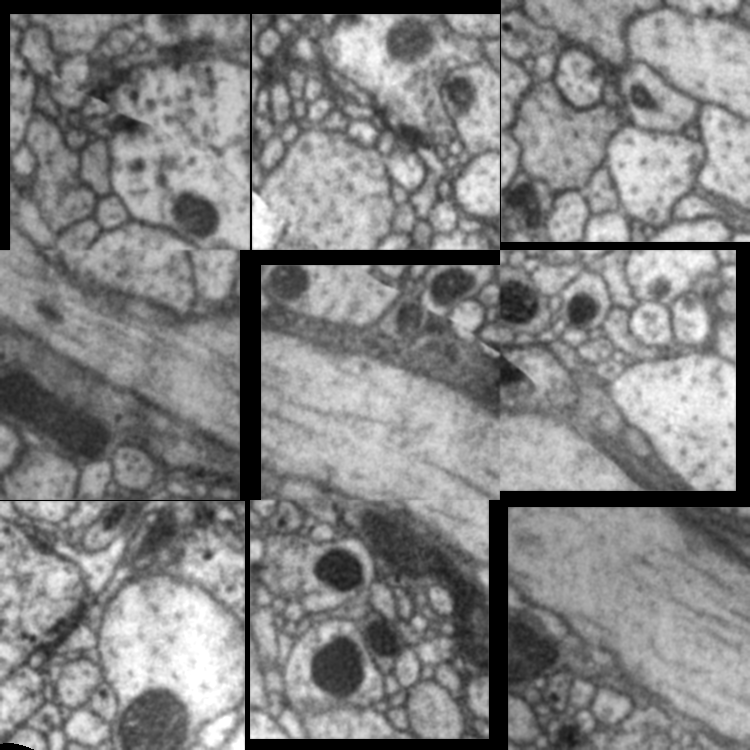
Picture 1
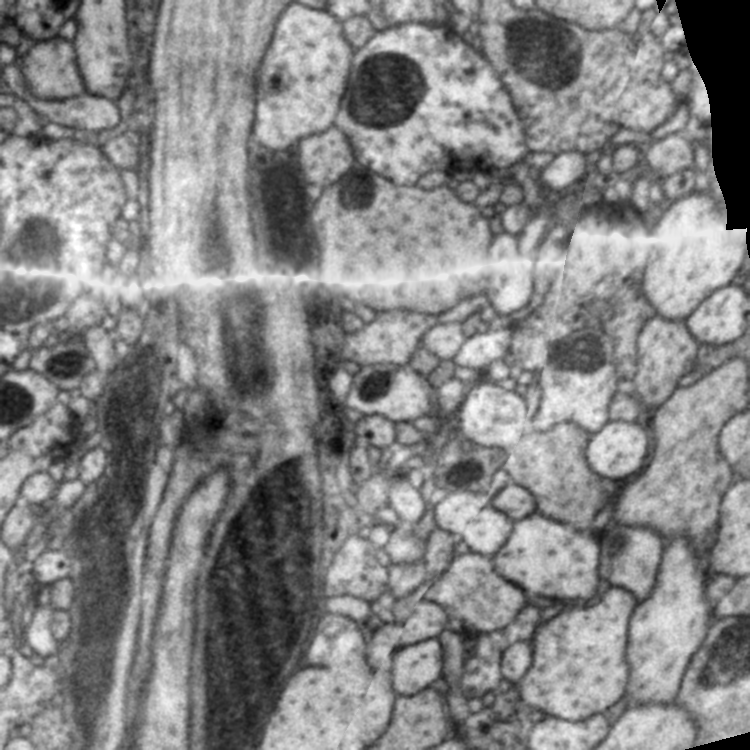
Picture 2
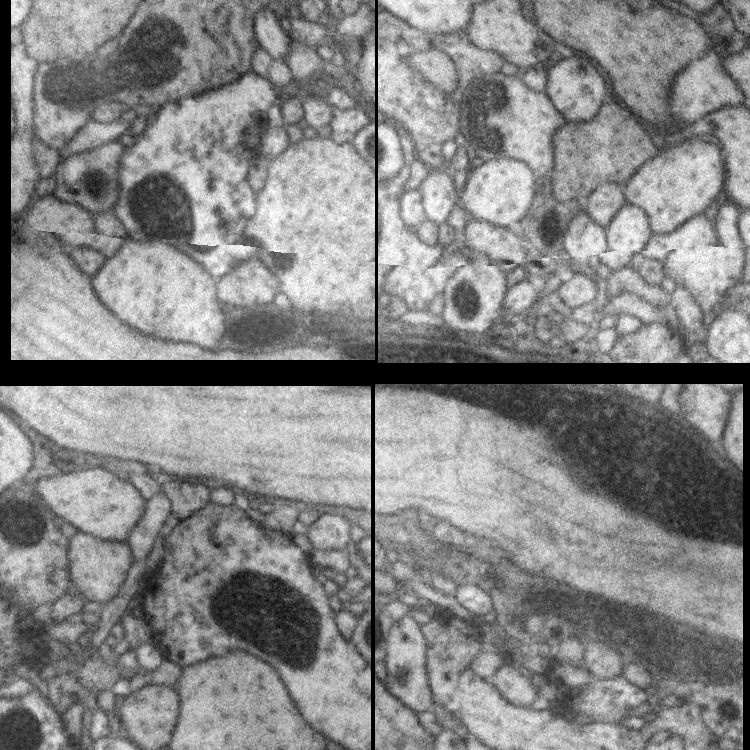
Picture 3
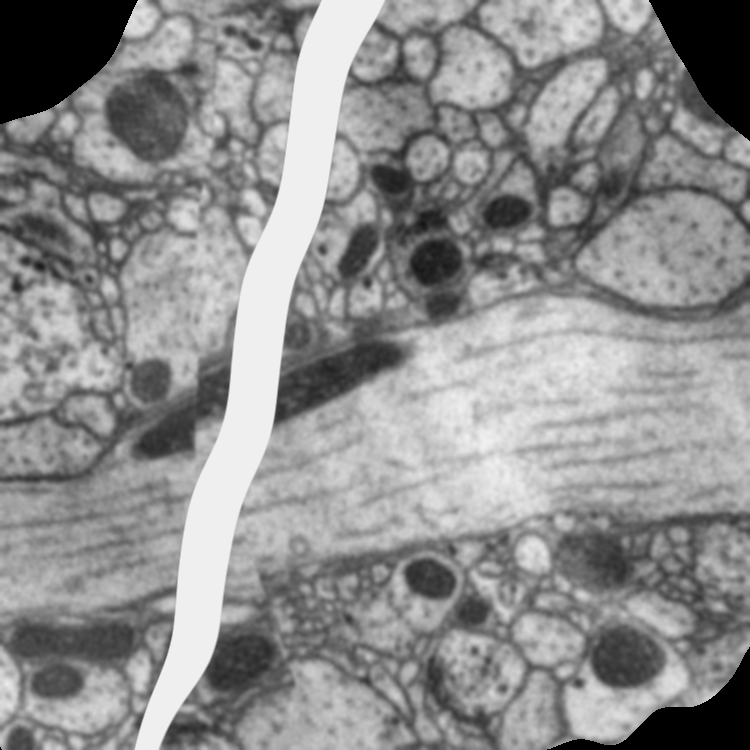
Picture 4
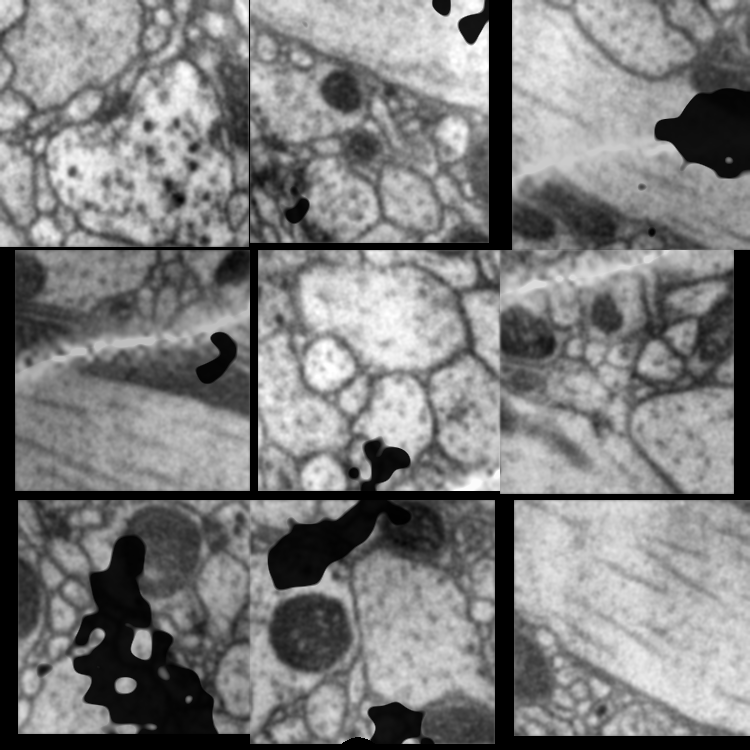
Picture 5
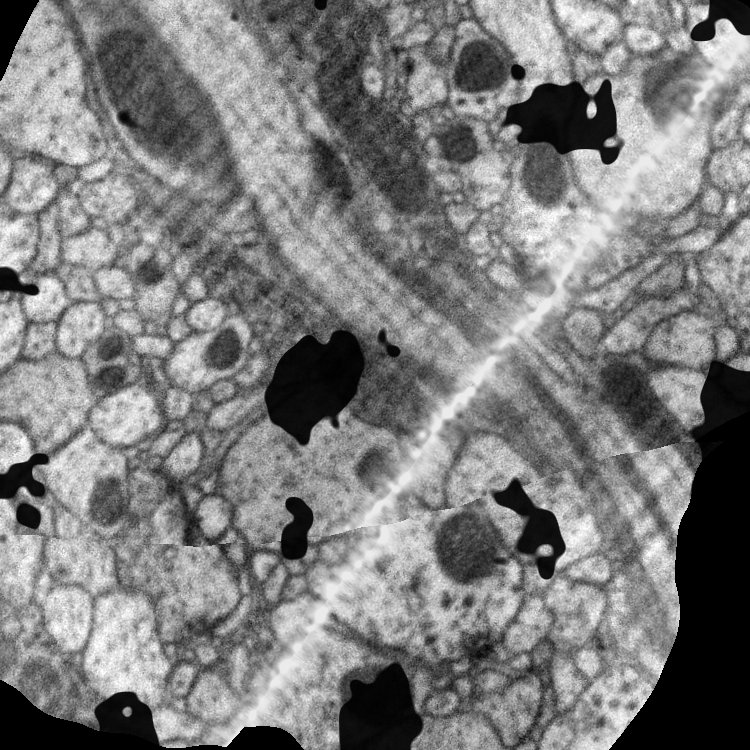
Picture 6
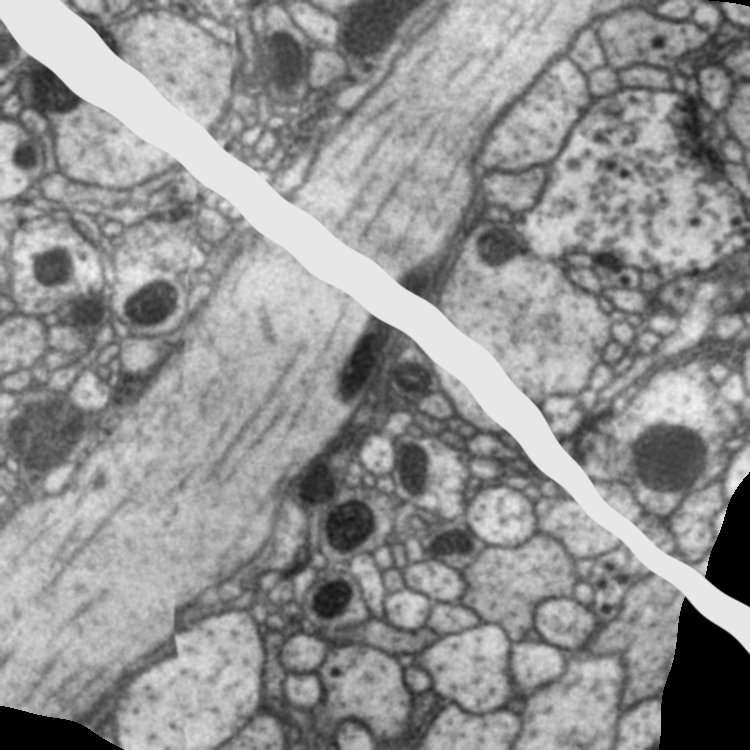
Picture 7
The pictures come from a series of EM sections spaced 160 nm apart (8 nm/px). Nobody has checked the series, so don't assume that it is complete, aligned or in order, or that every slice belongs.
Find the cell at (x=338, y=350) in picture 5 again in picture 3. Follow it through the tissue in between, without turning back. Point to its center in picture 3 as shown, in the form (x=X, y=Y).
(x=577, y=89)

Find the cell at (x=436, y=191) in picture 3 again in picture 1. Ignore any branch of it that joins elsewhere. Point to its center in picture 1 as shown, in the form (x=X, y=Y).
(x=406, y=168)

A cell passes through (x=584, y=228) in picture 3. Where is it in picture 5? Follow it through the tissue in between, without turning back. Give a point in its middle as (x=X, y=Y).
(x=323, y=479)

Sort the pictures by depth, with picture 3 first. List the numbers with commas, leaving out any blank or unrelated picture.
3, 2, 6, 1, 7, 4, 5

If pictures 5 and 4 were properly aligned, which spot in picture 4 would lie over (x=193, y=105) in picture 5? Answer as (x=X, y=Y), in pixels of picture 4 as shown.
(x=12, y=266)

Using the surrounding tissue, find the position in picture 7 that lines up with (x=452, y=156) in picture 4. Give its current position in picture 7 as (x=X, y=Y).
(x=429, y=603)

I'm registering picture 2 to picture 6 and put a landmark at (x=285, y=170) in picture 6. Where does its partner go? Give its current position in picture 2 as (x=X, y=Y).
(x=216, y=471)

